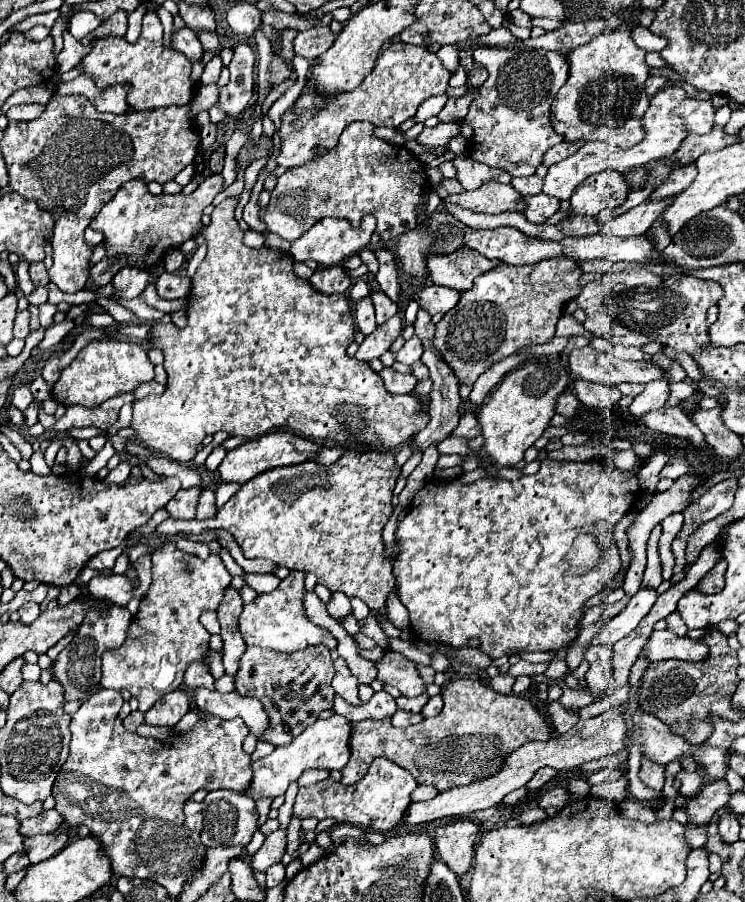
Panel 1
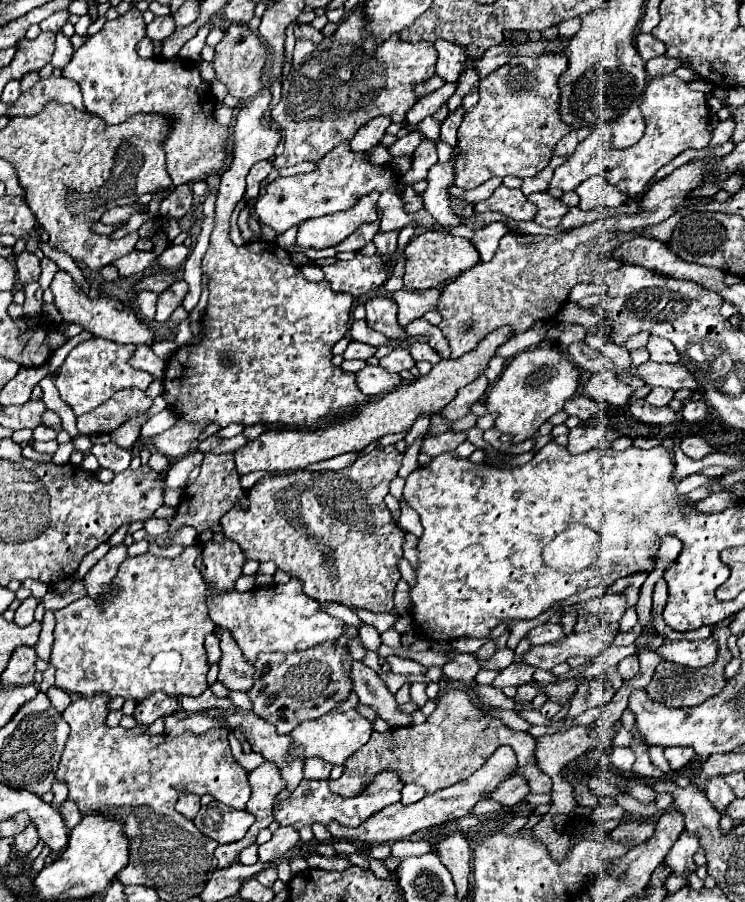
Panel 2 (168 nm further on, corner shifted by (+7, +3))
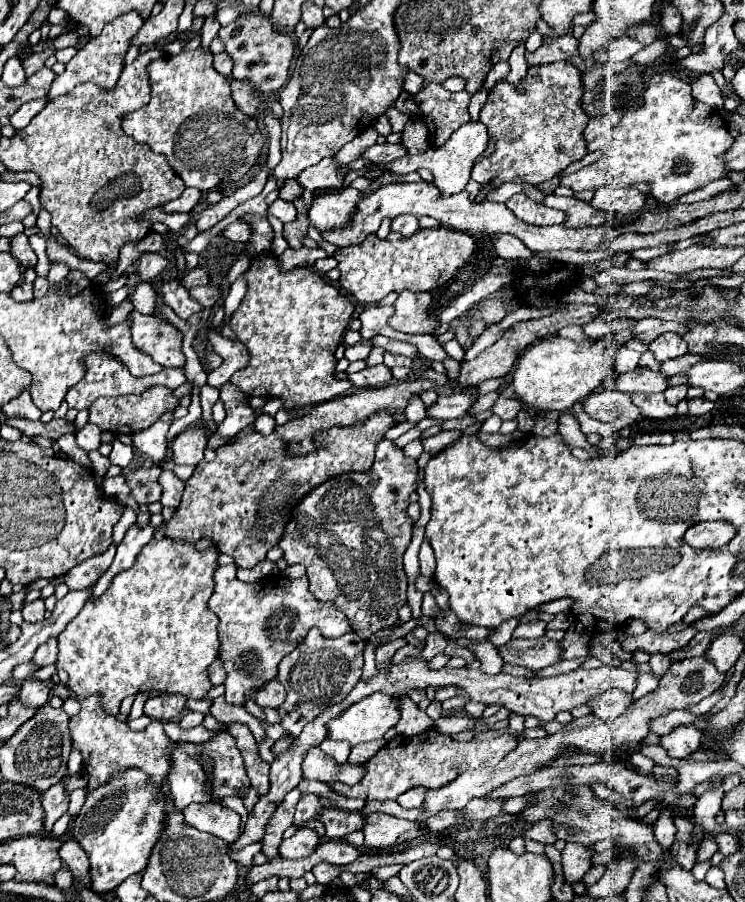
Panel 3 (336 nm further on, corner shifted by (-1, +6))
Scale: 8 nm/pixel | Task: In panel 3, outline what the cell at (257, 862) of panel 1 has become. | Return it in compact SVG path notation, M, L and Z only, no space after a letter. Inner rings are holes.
M302 827L298 829L292 837L282 839L280 847L278 847L278 857L282 859L294 859L294 857L306 857L308 853L312 853L312 849L318 845L318 835L314 829Z

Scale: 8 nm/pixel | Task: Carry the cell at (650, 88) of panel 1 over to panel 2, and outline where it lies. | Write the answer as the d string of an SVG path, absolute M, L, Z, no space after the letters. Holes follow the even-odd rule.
M658 56L658 58L652 58L652 60L646 62L646 72L648 72L650 78L656 78L656 76L662 76L662 74L672 74L680 66L686 66L686 62L680 60L680 58Z

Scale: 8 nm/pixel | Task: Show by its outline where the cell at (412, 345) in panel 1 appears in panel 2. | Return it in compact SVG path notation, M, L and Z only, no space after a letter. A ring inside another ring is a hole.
M394 348L388 356L380 358L380 366L390 372L402 372L402 370L410 370L414 366L414 358L410 356L410 352L406 348Z

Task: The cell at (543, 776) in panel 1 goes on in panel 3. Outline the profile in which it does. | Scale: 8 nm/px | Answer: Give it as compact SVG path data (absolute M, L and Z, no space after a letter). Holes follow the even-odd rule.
M476 797L472 799L464 813L466 813L466 819L490 819L490 817L496 817L500 811L502 811L502 805L504 805L506 799L488 799L488 797Z

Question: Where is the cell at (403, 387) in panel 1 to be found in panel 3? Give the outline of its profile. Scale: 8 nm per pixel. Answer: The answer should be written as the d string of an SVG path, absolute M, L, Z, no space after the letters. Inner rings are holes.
M374 365L374 367L366 367L358 373L348 375L348 379L358 387L358 389L368 389L368 387L382 387L392 383L392 369L382 365Z

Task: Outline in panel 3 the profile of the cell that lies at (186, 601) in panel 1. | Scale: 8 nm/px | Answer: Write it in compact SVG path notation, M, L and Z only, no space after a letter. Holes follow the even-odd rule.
M166 537L144 545L134 567L118 573L102 597L90 597L84 609L60 633L56 667L68 673L68 689L78 697L96 693L104 711L110 715L118 713L124 697L142 691L182 693L202 699L212 687L208 665L218 657L218 617L206 609L212 595L212 573L218 567L216 557L216 549L196 551L192 543Z

